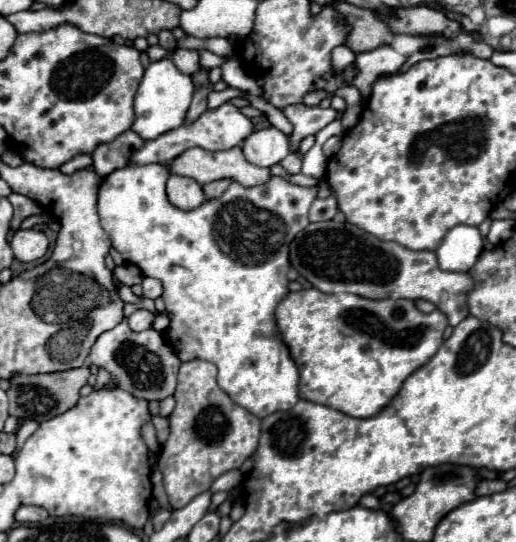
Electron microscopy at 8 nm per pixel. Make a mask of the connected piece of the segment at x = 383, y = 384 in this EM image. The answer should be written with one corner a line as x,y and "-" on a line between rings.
315,288
289,292
275,308
275,322
299,368
299,396
353,418
375,416
397,394
405,378
439,350
447,328
443,312
423,314
411,300
365,300
353,294
323,294

